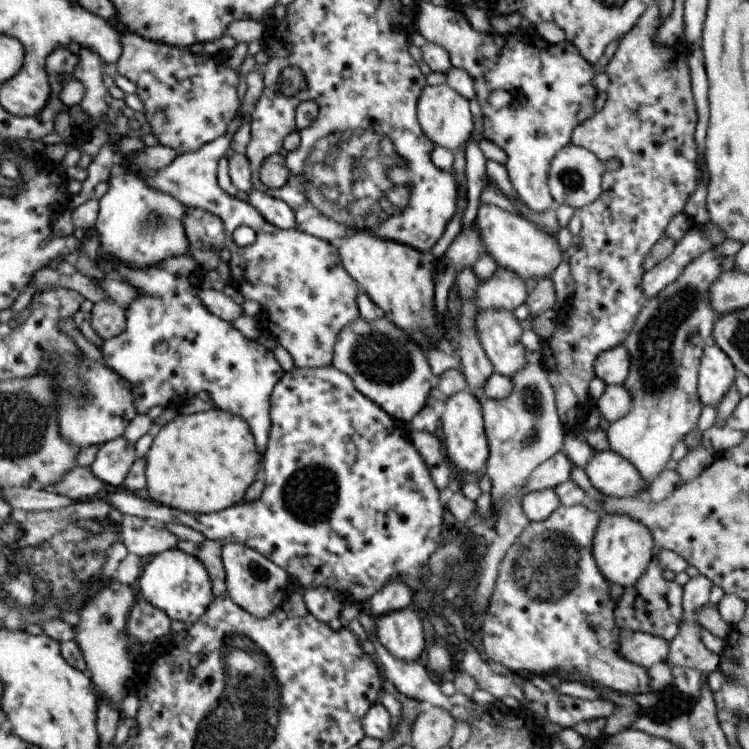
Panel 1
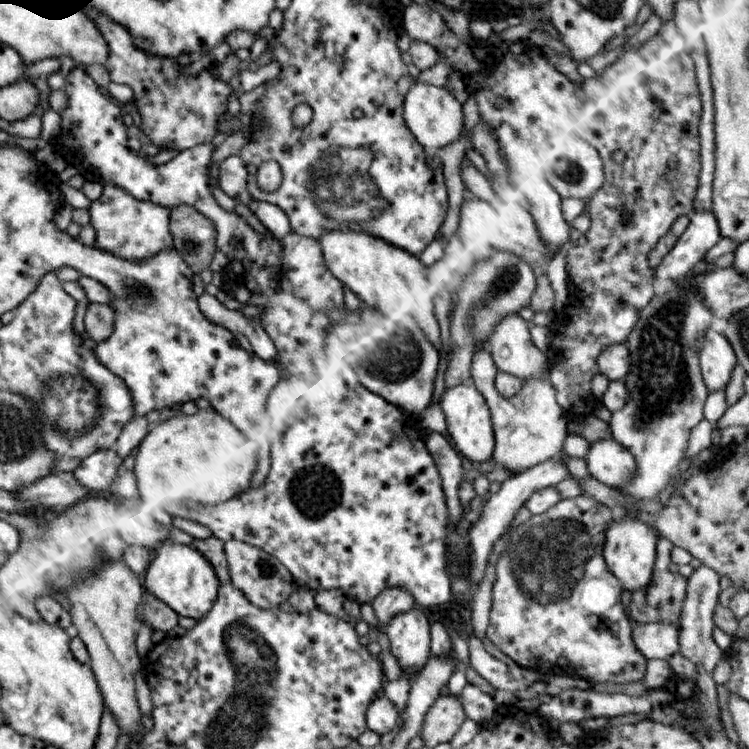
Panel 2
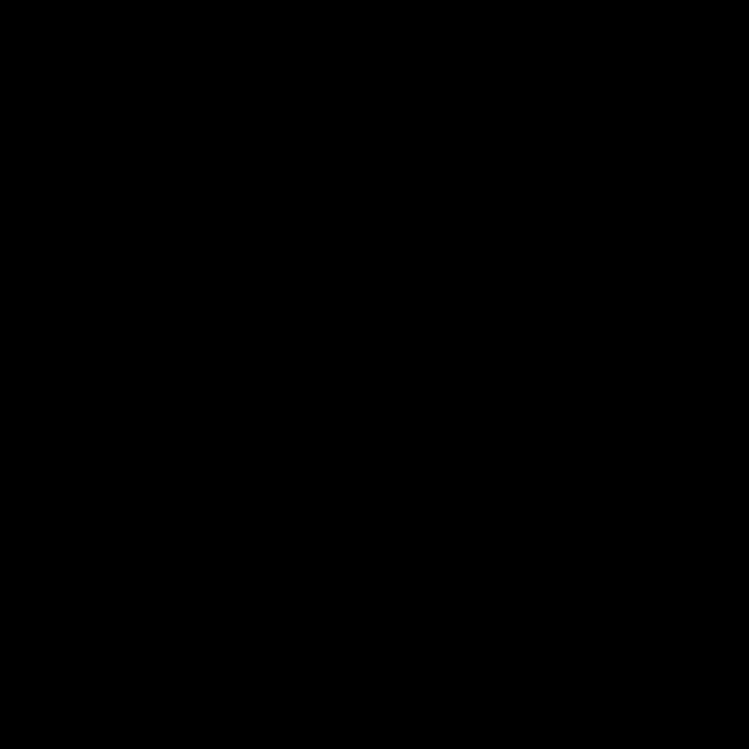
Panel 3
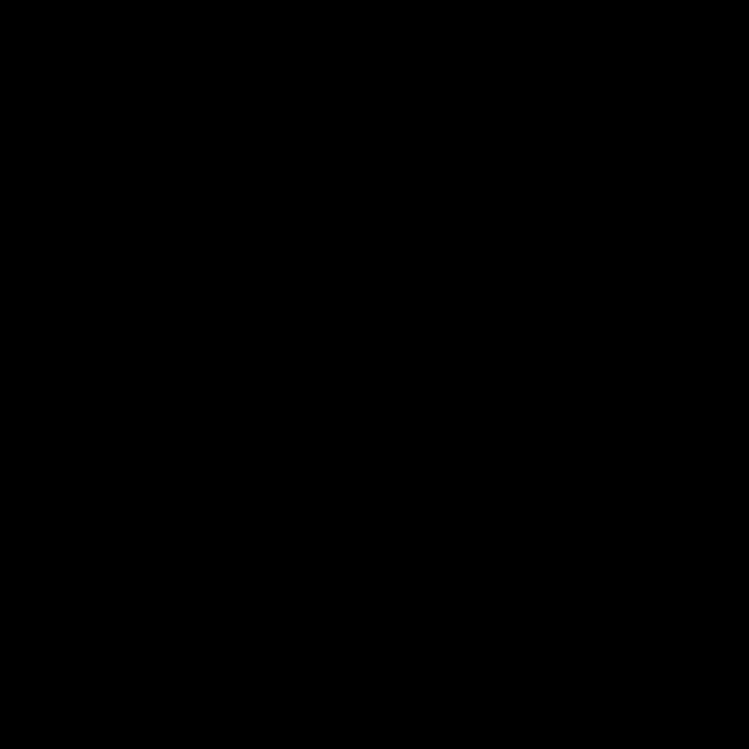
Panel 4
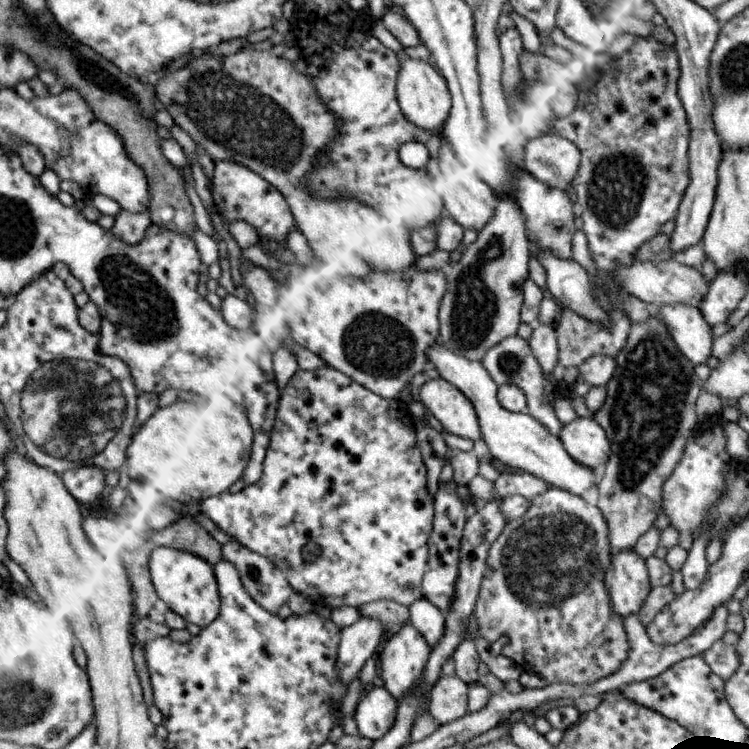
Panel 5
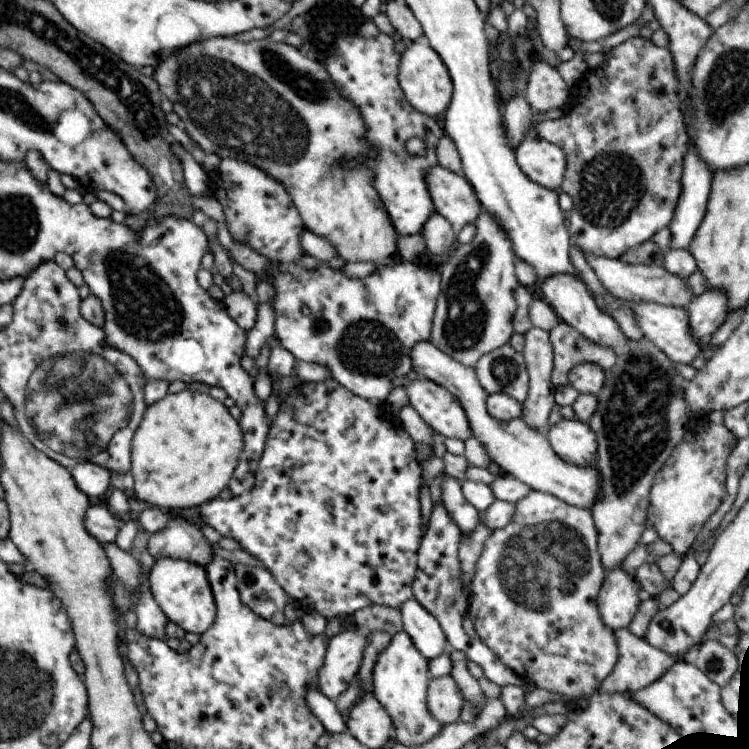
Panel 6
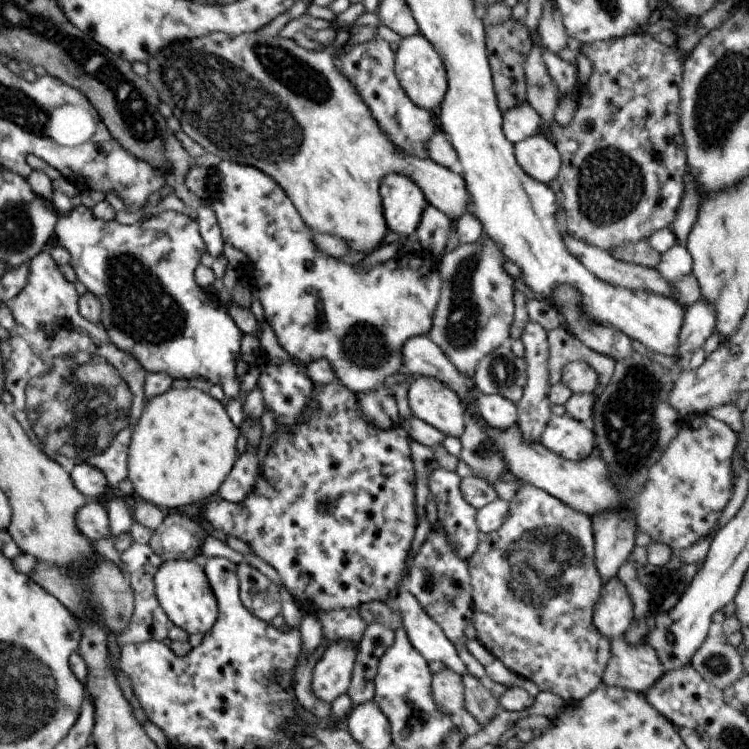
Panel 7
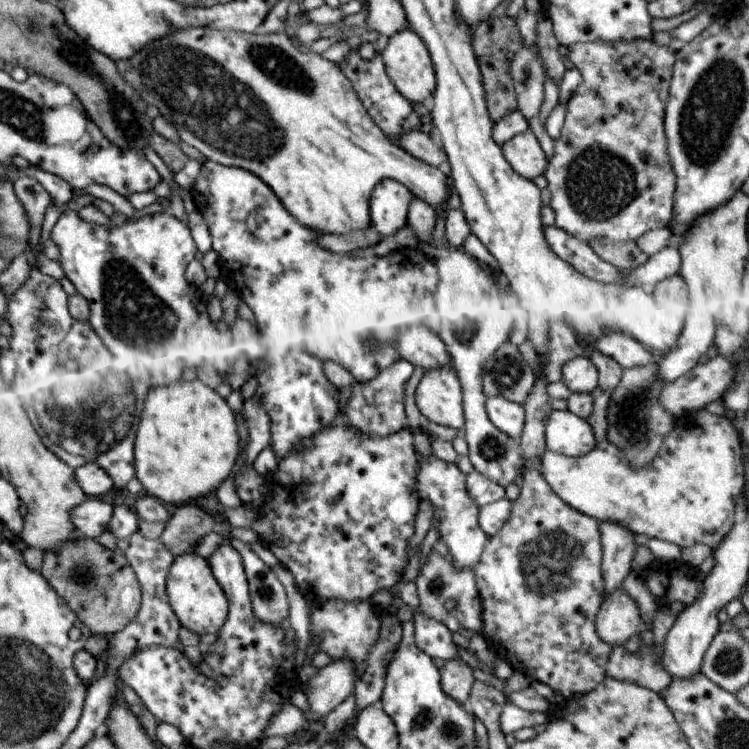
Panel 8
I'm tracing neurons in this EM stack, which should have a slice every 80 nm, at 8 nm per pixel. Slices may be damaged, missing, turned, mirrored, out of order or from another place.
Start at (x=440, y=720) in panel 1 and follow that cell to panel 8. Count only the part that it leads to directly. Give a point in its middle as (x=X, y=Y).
(x=456, y=676)

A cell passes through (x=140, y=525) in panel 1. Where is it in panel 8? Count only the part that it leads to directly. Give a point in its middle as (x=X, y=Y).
(x=92, y=518)

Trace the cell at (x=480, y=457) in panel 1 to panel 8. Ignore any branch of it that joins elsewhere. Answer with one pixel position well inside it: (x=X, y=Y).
(x=439, y=398)

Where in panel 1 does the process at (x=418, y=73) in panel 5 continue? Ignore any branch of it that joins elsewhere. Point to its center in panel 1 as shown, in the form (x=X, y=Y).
(x=445, y=116)

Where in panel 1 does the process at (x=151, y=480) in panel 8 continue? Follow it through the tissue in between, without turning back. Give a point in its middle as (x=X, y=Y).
(x=201, y=463)

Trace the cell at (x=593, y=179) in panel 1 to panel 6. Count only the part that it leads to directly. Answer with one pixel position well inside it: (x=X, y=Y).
(x=544, y=163)

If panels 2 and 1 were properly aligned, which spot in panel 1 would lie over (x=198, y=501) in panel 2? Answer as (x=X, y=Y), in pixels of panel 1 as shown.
(x=193, y=509)

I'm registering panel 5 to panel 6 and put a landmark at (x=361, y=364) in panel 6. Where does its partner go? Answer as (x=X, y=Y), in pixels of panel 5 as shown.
(x=367, y=358)

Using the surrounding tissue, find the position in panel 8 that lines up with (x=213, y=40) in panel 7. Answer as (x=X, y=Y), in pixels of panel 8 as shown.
(x=205, y=41)

